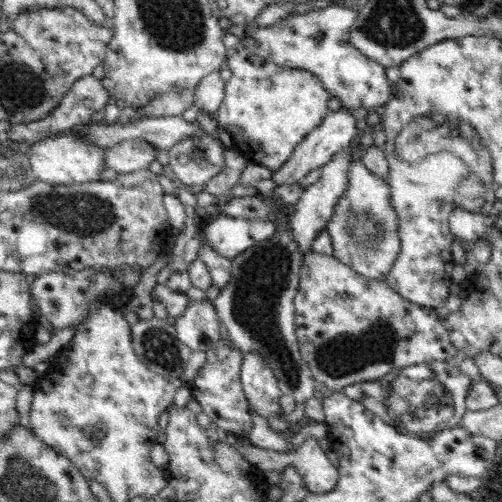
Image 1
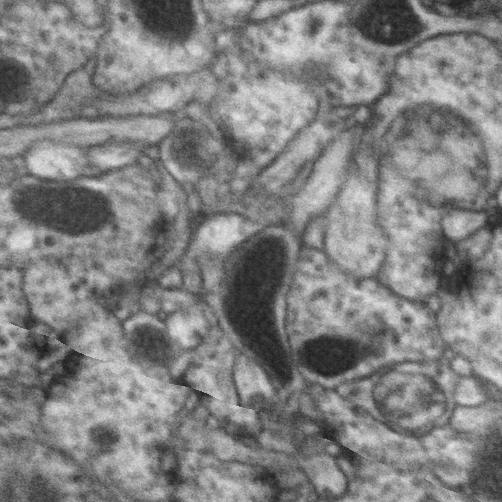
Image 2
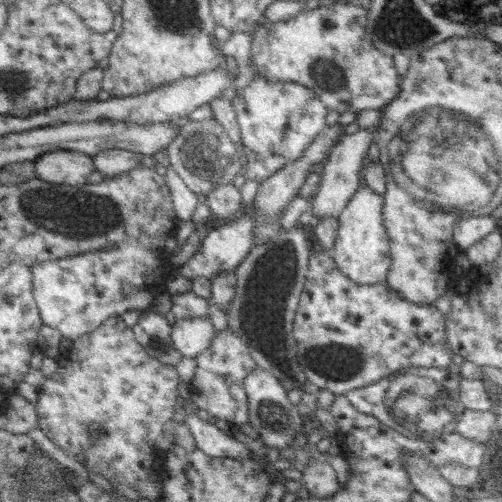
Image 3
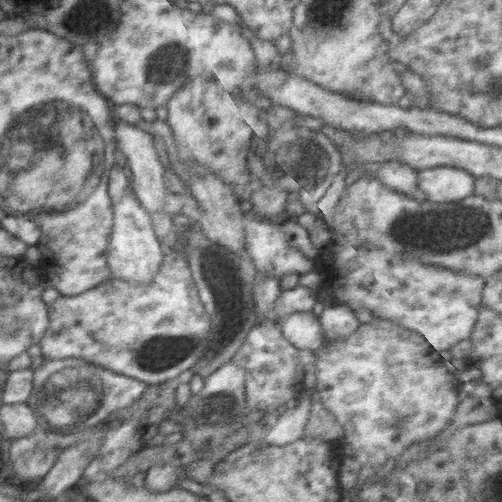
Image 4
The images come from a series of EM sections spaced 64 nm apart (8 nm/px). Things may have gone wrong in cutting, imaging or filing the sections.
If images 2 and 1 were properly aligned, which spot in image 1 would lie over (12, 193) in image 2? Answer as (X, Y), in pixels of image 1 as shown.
(21, 197)

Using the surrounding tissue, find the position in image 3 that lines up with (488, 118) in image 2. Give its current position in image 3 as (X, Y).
(497, 122)

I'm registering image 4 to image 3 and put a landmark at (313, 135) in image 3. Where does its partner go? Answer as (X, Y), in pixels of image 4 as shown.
(178, 132)

